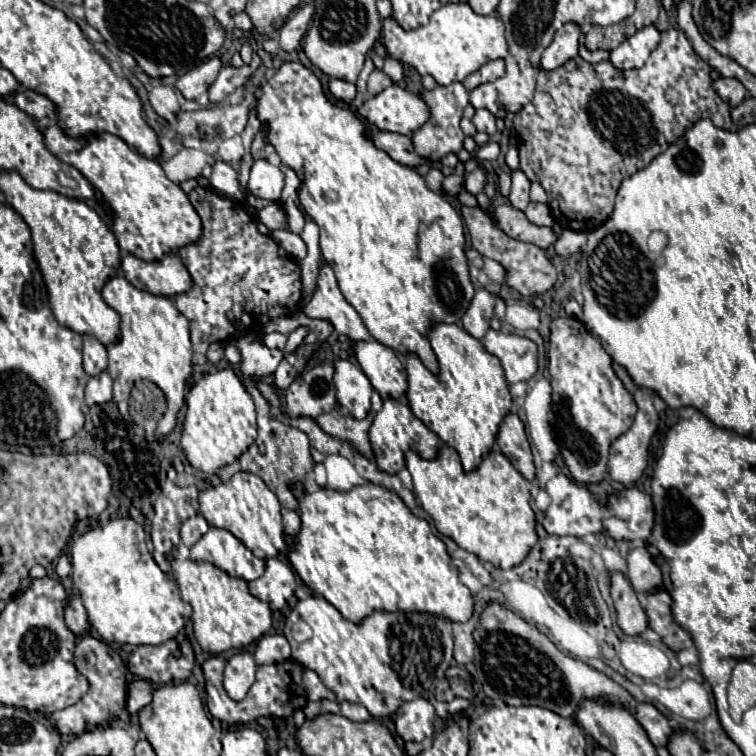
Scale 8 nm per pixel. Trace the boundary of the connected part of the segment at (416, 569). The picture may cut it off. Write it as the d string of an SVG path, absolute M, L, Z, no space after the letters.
M365 483L347 493L317 491L303 495L301 531L289 549L289 561L307 587L321 593L345 619L361 623L373 611L405 611L431 613L447 623L465 623L473 617L473 593L459 581L459 571L451 563L445 543L433 535L429 523L409 511L397 493Z

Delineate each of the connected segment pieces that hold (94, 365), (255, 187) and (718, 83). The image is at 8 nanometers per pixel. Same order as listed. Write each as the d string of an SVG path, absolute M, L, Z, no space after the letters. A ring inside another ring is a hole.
M83 335L83 369L89 377L107 369L107 349L91 335Z
M257 159L251 167L249 191L255 197L279 201L283 189L283 171L277 165L271 165L267 159Z
M719 77L719 79L713 81L713 89L715 89L717 95L719 95L721 99L725 99L731 107L737 107L737 105L745 99L745 95L747 95L745 87L743 87L737 79Z

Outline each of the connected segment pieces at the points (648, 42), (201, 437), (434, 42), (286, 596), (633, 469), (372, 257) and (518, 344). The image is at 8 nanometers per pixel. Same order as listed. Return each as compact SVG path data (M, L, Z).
M655 25L639 29L635 35L625 39L617 49L611 51L611 63L625 71L625 69L637 69L643 67L651 51L659 45L661 33L657 31Z
M231 369L209 373L191 387L187 393L187 417L183 425L181 447L187 461L195 469L207 475L217 473L221 467L239 459L255 441L255 437L257 423L253 399Z
M445 3L425 27L413 31L401 29L393 19L383 19L381 41L393 59L405 61L419 75L433 75L439 85L463 81L481 65L509 53L503 21L497 15L477 15L469 3Z
M272 557L265 561L265 573L249 581L249 591L271 605L271 609L283 609L294 595L296 574L290 564L281 557Z
M613 363L613 369L615 369L617 377L623 381L623 385L625 385L625 387L631 391L631 395L635 397L637 415L635 415L635 421L633 421L633 425L629 427L629 431L625 431L625 433L611 445L611 449L609 449L609 477L611 477L613 481L623 483L623 485L631 485L631 483L635 483L635 481L643 475L643 471L645 471L645 467L647 467L647 447L649 447L649 441L651 441L651 437L653 437L653 433L655 433L655 429L657 429L659 417L657 417L657 411L655 411L655 407L653 407L653 397L651 397L647 391L643 391L641 387L637 387L637 385L633 383L633 379L629 377L629 373L627 373L621 365Z
M283 63L281 69L267 81L267 85L261 89L261 97L257 99L257 115L261 121L265 121L269 125L269 135L267 135L267 141L275 147L275 151L279 153L283 165L291 167L297 171L297 175L301 177L303 185L299 189L299 201L301 201L301 207L303 211L307 213L307 217L311 217L319 229L321 229L321 253L325 257L325 261L329 265L333 266L333 271L337 275L337 281L339 281L339 287L341 287L341 293L345 295L345 301L351 305L351 307L357 307L357 313L361 315L365 327L369 327L369 333L375 341L379 341L381 345L387 345L391 347L393 351L397 353L415 353L423 365L431 371L431 373L439 373L439 365L437 365L437 357L431 349L431 343L427 339L429 335L429 329L435 325L435 323L459 323L461 317L465 315L473 295L475 295L475 287L469 279L469 269L467 269L467 257L465 257L465 233L463 233L463 219L461 215L449 205L449 201L431 191L427 185L425 185L425 179L411 167L407 165L401 165L401 163L395 163L393 159L389 159L389 155L385 155L385 151L373 147L371 139L367 137L367 129L363 125L363 121L359 117L355 117L349 109L339 109L335 105L329 103L327 95L323 93L323 87L319 83L319 79L301 63Z
M489 329L483 337L483 347L501 361L509 383L529 381L537 371L537 345L527 337Z

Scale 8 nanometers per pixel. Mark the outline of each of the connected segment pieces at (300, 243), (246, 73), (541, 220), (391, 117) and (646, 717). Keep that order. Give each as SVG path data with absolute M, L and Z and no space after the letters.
M275 229L275 231L271 231L271 237L273 237L291 257L295 257L297 261L305 259L305 255L307 255L307 245L305 245L305 241L303 241L299 235L289 233L289 231Z
M255 53L253 55L253 61L249 63L249 65L243 65L243 67L233 67L233 65L225 65L221 71L219 71L219 75L217 75L217 79L215 79L215 83L211 85L211 89L209 89L209 99L213 101L213 103L221 103L229 93L233 93L237 87L243 87L249 79L251 79L251 75L259 69L259 65L261 65L261 59L259 59L259 55Z
M529 203L527 209L525 209L525 215L531 223L537 223L537 225L545 225L545 227L551 227L553 225L553 215L551 215L551 209L549 205L543 205L543 203Z
M399 85L383 89L367 99L357 111L373 127L401 135L411 135L425 119L429 119L429 111L425 103L421 103L421 97Z
M639 703L635 707L635 719L643 725L643 729L647 731L651 743L655 747L665 747L669 737L673 735L673 729L667 721L667 717L663 713L659 713L655 709L655 705L651 703Z

